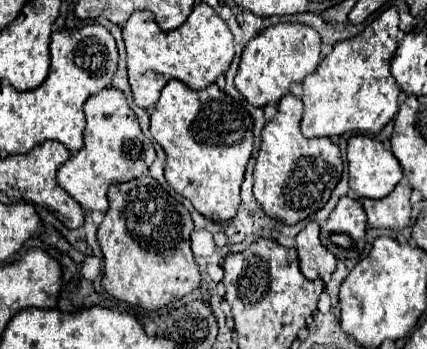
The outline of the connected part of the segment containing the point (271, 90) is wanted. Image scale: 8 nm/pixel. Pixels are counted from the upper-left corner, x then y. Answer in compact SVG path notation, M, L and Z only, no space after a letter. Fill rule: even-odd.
M278 23L248 41L242 51L240 69L234 77L236 89L242 97L254 105L264 107L266 103L278 103L292 83L302 81L306 75L314 73L320 63L320 35L316 29L302 23Z

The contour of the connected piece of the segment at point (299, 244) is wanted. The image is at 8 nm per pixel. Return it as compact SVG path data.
M310 221L298 235L296 235L296 251L298 251L298 265L304 277L316 279L334 273L336 257L320 243L318 239L320 227L316 221Z

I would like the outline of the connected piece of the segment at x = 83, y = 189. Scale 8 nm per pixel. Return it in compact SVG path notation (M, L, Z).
M108 87L92 95L84 103L84 113L86 113L84 147L58 169L58 185L70 197L74 197L86 211L106 213L108 187L112 183L132 181L144 175L150 163L156 159L156 151L152 147L152 141L142 133L138 117L128 107L126 97L120 89Z

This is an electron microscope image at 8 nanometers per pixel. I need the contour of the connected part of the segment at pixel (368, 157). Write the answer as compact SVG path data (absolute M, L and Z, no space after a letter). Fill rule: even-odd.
M352 135L348 141L348 163L350 163L350 189L358 193L358 197L368 199L380 199L392 193L392 189L398 185L398 181L404 177L404 169L394 157L392 151L384 147L384 143L364 137L364 135Z

